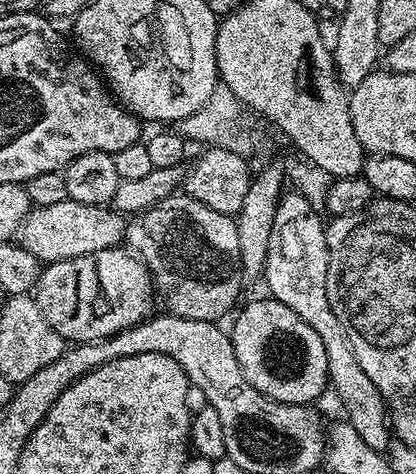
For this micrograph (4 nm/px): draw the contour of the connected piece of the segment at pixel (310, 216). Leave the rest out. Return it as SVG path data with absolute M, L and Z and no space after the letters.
M289 191L282 196L275 213L263 281L269 284L268 292L273 298L291 307L291 311L295 311L295 315L299 315L299 319L303 319L303 323L307 323L307 327L311 327L315 335L323 339L323 347L327 351L329 385L345 404L345 413L349 416L346 417L347 424L355 427L355 431L359 431L359 435L363 435L363 440L375 447L375 451L385 453L391 445L391 417L387 405L385 409L387 398L380 393L379 387L375 387L375 383L371 383L371 379L367 379L367 371L359 367L359 359L355 355L355 347L351 347L347 327L343 327L343 323L335 319L335 311L331 311L327 295L327 225L324 220L321 222L321 216L300 193Z

